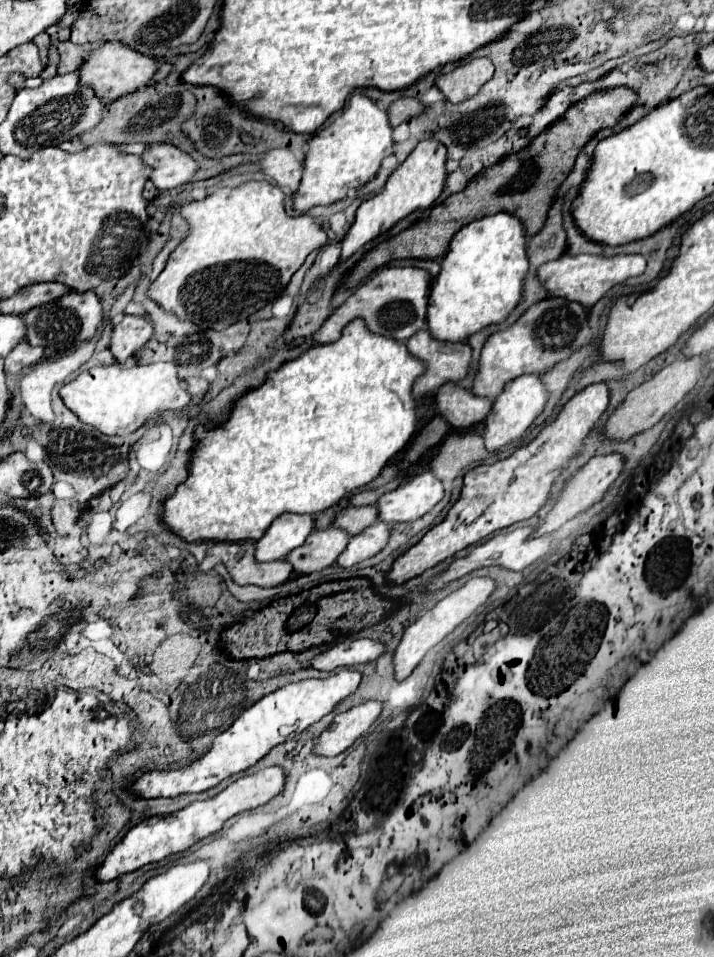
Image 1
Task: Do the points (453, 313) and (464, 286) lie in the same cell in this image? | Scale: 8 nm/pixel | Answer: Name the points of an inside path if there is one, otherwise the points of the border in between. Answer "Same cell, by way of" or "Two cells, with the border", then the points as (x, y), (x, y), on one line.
Same cell, by way of (458, 300)

